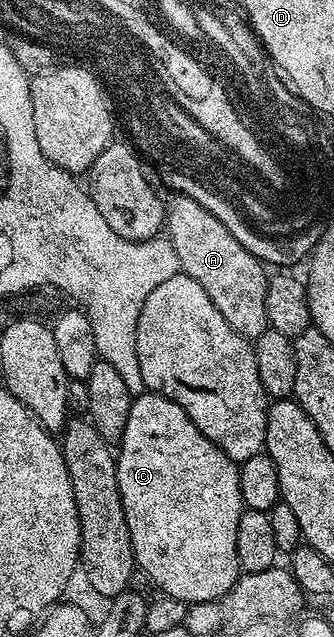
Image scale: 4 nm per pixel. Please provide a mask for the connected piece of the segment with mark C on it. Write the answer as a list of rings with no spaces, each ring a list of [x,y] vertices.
[[[143,391],[130,401],[128,426],[116,448],[118,485],[132,538],[134,562],[140,570],[148,570],[151,585],[164,596],[171,596],[187,606],[212,602],[232,590],[240,569],[236,558],[236,526],[244,510],[240,494],[239,465],[220,450],[184,414],[176,402]]]

